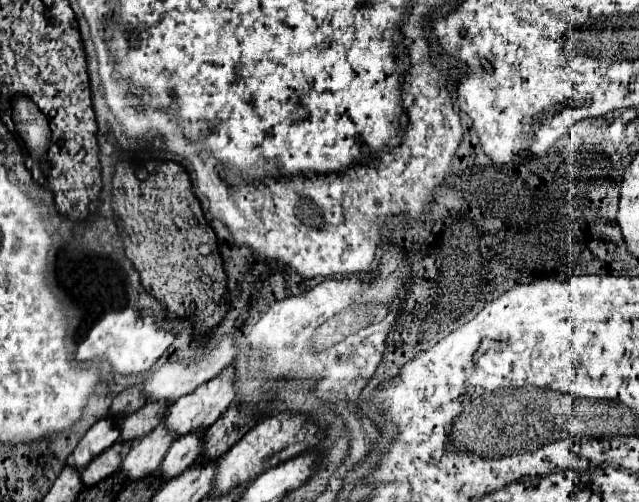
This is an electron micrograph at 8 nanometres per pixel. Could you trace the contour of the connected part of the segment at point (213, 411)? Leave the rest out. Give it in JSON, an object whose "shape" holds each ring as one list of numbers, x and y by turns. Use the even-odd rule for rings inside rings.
{"shape":[[228,365,222,373,218,373,208,383,196,387,192,393,176,399,176,403,170,407,168,417,164,419,164,425,170,431,176,431,178,437,186,435,186,433,194,433,198,429,208,429,228,409,228,405,234,401,234,395,236,395,234,383,236,383,236,369,234,369,234,365]]}

